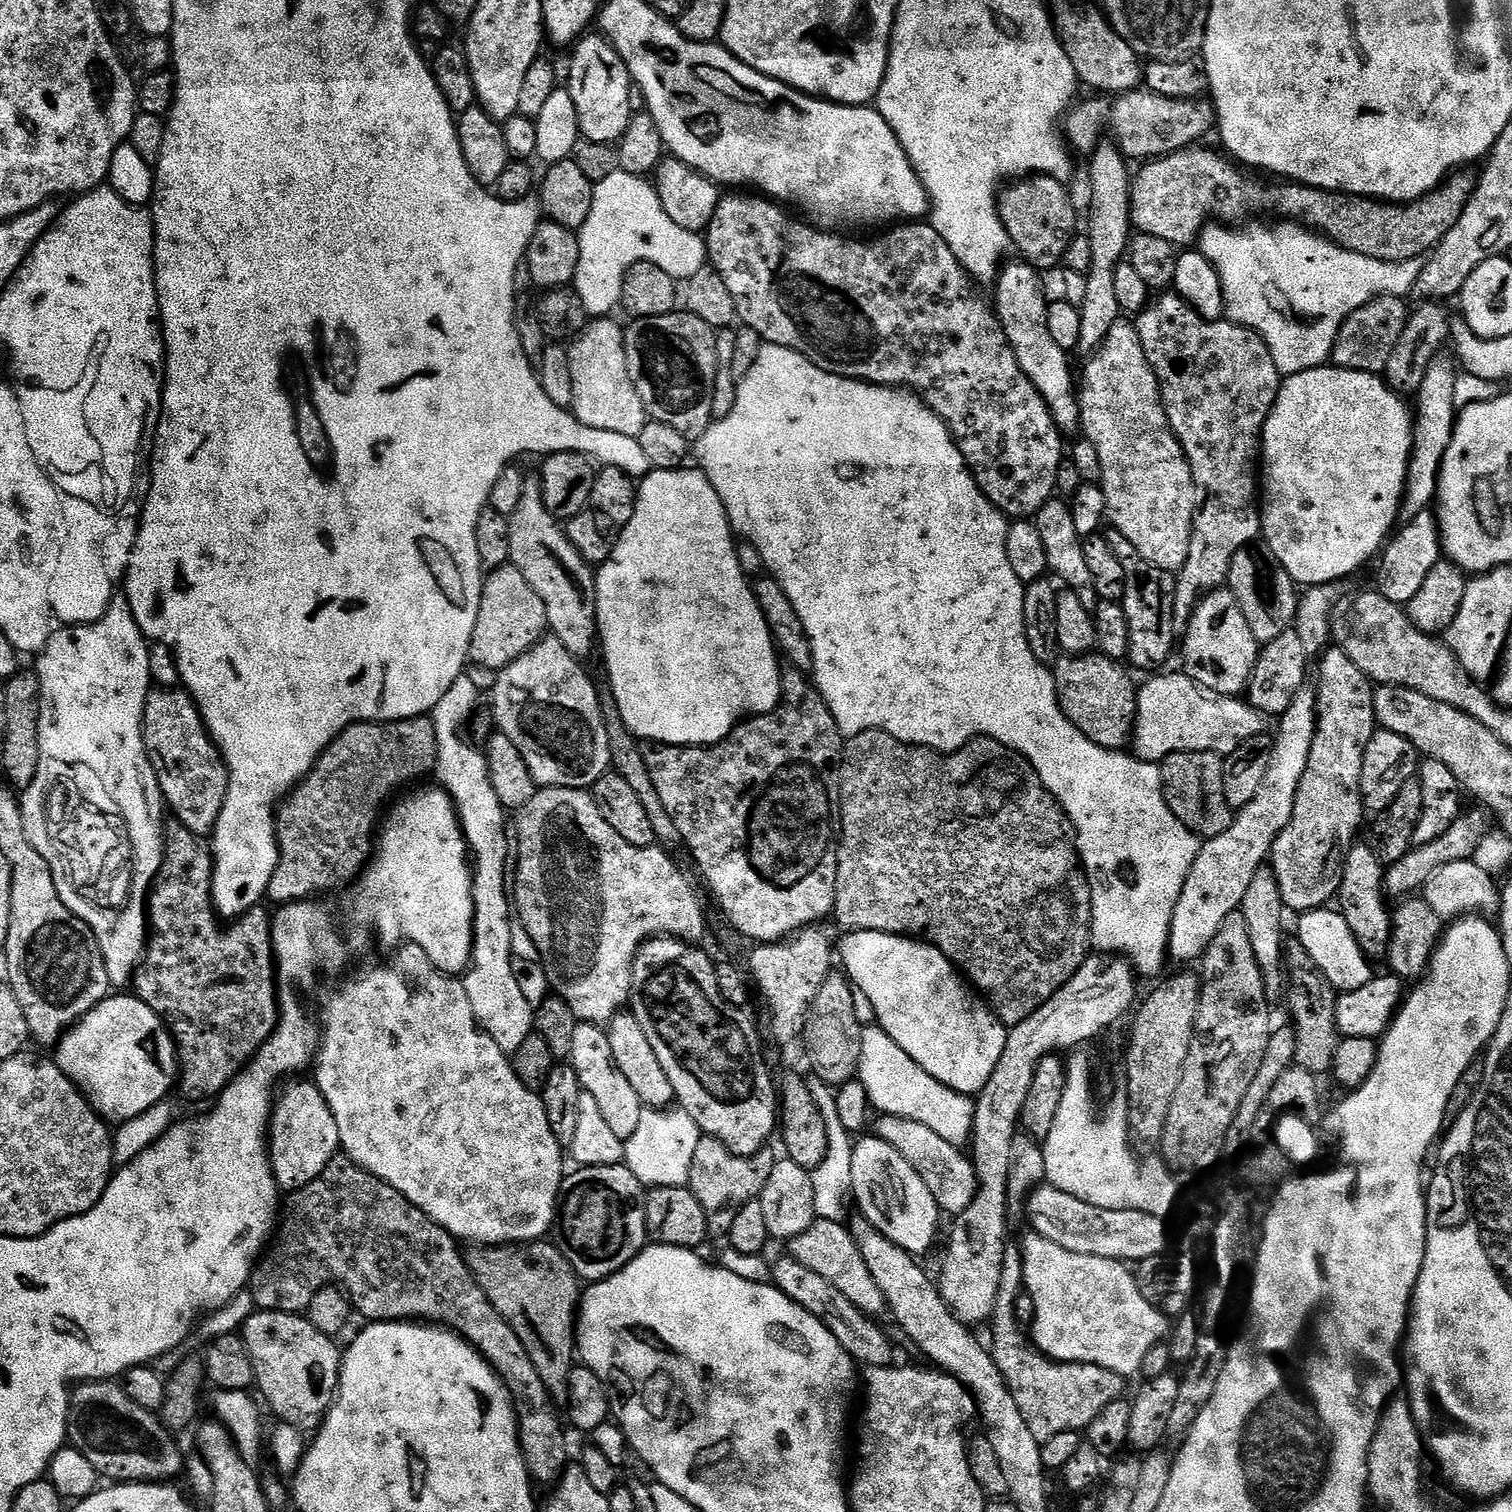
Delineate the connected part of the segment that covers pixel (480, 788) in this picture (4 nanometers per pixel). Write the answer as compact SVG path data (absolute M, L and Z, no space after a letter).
M461 674L454 682L454 686L450 686L450 690L446 690L446 694L442 694L440 701L432 707L430 718L434 722L434 738L438 738L438 758L434 776L435 779L440 779L437 780L439 787L443 788L454 802L460 819L460 829L464 831L470 860L474 865L472 897L476 917L472 931L472 963L463 977L466 998L470 998L470 1007L474 1010L474 1018L479 1022L482 1031L490 1034L490 1038L494 1038L494 1042L498 1042L498 1046L504 1052L511 1054L518 1050L518 1046L522 1046L522 1042L526 1042L528 1036L533 1035L534 1009L526 1002L511 965L513 954L510 912L513 905L508 904L506 896L506 884L510 877L510 870L506 866L506 826L510 820L502 802L498 802L498 794L494 794L494 786L490 786L488 757L483 751L478 752L472 746L473 741L470 739L470 725L479 700L480 692L476 689L475 682L468 677L468 674Z

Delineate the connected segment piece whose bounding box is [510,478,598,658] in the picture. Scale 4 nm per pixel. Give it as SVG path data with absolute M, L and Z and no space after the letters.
M525 479L522 490L522 502L518 502L518 510L510 518L510 564L534 586L534 594L542 598L542 606L546 606L546 618L551 635L562 642L562 646L577 658L585 658L598 648L598 629L596 627L596 577L593 569L578 554L575 546L568 541L567 531L561 521L546 510L546 502L542 498L539 479Z

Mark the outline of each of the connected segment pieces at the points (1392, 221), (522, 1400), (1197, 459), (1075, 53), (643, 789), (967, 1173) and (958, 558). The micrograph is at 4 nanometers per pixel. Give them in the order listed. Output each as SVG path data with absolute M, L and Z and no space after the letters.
M1204 147L1184 148L1169 156L1153 159L1141 167L1144 169L1140 173L1135 173L1132 181L1132 227L1137 233L1162 238L1177 246L1192 246L1199 241L1211 216L1216 219L1213 221L1224 226L1276 216L1272 218L1299 224L1354 254L1397 264L1419 256L1427 257L1450 226L1462 218L1462 210L1466 210L1466 202L1470 202L1478 179L1475 171L1457 170L1420 200L1405 205L1390 204L1370 200L1366 196L1324 192L1295 182L1263 184L1260 180L1243 176L1239 172L1241 169L1229 159Z
M337 1154L326 1166L326 1170L322 1170L322 1174L318 1178L314 1178L314 1182L310 1182L310 1186L291 1193L291 1195L283 1201L282 1219L279 1221L278 1231L274 1236L274 1243L267 1249L263 1259L253 1268L250 1291L257 1309L265 1312L291 1312L293 1314L300 1314L308 1309L310 1306L310 1298L314 1298L314 1294L318 1294L320 1288L326 1288L329 1287L329 1285L339 1286L348 1293L348 1299L351 1300L353 1309L355 1309L359 1315L361 1312L366 1318L365 1321L427 1322L433 1326L443 1326L447 1328L448 1331L455 1332L456 1335L461 1336L467 1344L471 1344L472 1347L483 1356L485 1362L496 1371L496 1375L507 1384L508 1393L512 1396L512 1403L516 1406L516 1423L520 1425L520 1449L524 1455L529 1476L532 1477L537 1485L548 1484L547 1486L555 1486L559 1484L564 1469L567 1468L570 1463L570 1457L568 1457L568 1440L564 1437L565 1425L562 1423L561 1413L560 1416L556 1413L557 1405L554 1403L552 1395L546 1390L544 1383L538 1378L538 1370L534 1370L534 1362L530 1362L530 1354L526 1354L526 1346L522 1346L522 1342L518 1342L518 1334L514 1334L514 1330L510 1330L506 1318L502 1318L502 1314L498 1314L498 1310L494 1310L494 1306L490 1306L490 1298L486 1298L486 1294L482 1294L482 1286L478 1286L474 1274L470 1274L465 1253L462 1251L462 1248L460 1252L459 1247L461 1248L461 1245L458 1243L456 1237L450 1235L442 1226L438 1226L438 1222L431 1220L425 1212L418 1210L418 1206L414 1206L414 1202L410 1202L405 1196L398 1194L398 1190L394 1190L394 1186L382 1182L382 1178L370 1174L361 1164L355 1164L347 1154Z
M1175 294L1153 299L1134 320L1134 331L1148 367L1160 384L1160 400L1169 426L1188 460L1188 469L1197 489L1202 493L1190 534L1190 554L1175 573L1174 626L1187 629L1194 610L1211 592L1225 587L1230 562L1238 550L1255 545L1261 539L1261 497L1258 495L1258 469L1262 464L1262 437L1276 396L1280 392L1282 373L1270 350L1252 328L1243 328L1227 318L1203 320L1189 304Z
M1060 4L1054 10L1054 27L1060 38L1060 45L1070 58L1070 66L1074 66L1077 81L1088 88L1093 88L1096 94L1123 94L1135 92L1142 84L1142 61L1126 46L1124 40L1113 30L1112 24L1099 7L1079 8L1076 4Z
M600 672L600 675L596 674L594 679L596 681L599 708L602 710L603 724L606 726L606 736L610 747L611 769L620 778L625 779L629 783L631 788L633 788L634 794L641 800L641 805L645 808L645 813L649 816L650 823L653 824L657 843L665 851L681 851L683 849L684 839L681 838L677 826L674 825L674 820L667 813L666 806L662 805L662 798L659 797L658 790L655 789L654 782L650 779L649 770L646 768L643 749L639 741L625 725L621 711L618 710L617 699L614 698L612 684L608 680L607 673Z
M887 1114L881 1115L879 1119L874 1128L875 1136L894 1146L894 1150L898 1150L898 1154L902 1154L902 1158L906 1158L914 1170L918 1170L918 1178L926 1182L926 1190L934 1194L936 1205L945 1213L952 1212L951 1214L967 1210L970 1202L974 1202L976 1193L976 1167L971 1159L965 1153L963 1156L960 1153L963 1151L957 1145L946 1142L946 1138L938 1138L930 1126L922 1126L922 1122Z
M764 344L758 354L758 362L754 362L754 366L750 366L750 374L746 374L743 380L739 381L736 390L734 410L730 410L730 414L726 414L726 418L712 423L709 428L701 434L699 440L695 441L694 460L695 456L697 462L700 463L697 464L699 471L703 472L704 477L710 482L710 486L714 486L718 498L722 498L728 520L732 523L733 533L735 533L741 541L749 543L750 546L754 546L754 548L758 550L767 575L771 577L771 579L779 582L782 590L786 590L786 598L790 598L790 602L794 602L794 610L798 610L798 618L802 618L802 626L806 630L806 638L810 642L810 650L812 651L811 675L814 677L816 691L819 692L821 698L828 703L830 714L834 714L834 722L838 722L840 735L847 738L849 736L857 736L863 732L869 732L870 730L878 730L879 732L885 732L894 738L898 738L903 744L915 744L917 748L926 748L941 754L956 752L959 748L966 746L974 739L987 738L998 741L1003 748L1007 748L1009 752L1023 758L1027 763L1031 764L1032 768L1036 771L1036 777L1044 783L1044 789L1060 803L1060 807L1064 809L1064 813L1068 816L1068 822L1076 841L1076 850L1080 853L1083 867L1088 874L1088 884L1092 887L1091 947L1095 949L1097 953L1115 954L1127 960L1141 977L1158 975L1164 968L1164 960L1167 961L1169 959L1168 935L1170 934L1170 926L1174 918L1174 906L1178 906L1178 898L1182 898L1182 886L1186 886L1186 878L1190 874L1190 866L1194 866L1194 858L1198 858L1198 854L1200 853L1202 847L1201 837L1197 836L1195 832L1188 831L1188 828L1185 827L1184 824L1174 818L1174 814L1170 810L1170 806L1164 797L1164 790L1160 787L1159 763L1138 760L1135 755L1125 754L1120 750L1109 750L1098 746L1094 742L1090 742L1090 738L1086 738L1086 734L1078 731L1078 729L1068 721L1064 711L1060 709L1060 703L1056 697L1056 678L1053 669L1040 664L1038 658L1034 658L1034 654L1026 642L1024 615L1022 614L1022 602L1024 601L1026 585L1020 581L1018 574L1014 574L1014 570L1010 567L1010 560L1006 558L1006 534L1008 533L1009 521L1006 519L1004 513L999 512L999 510L997 510L993 504L989 503L987 498L980 493L980 489L976 486L976 479L973 478L972 473L969 472L968 466L962 458L962 454L957 450L956 443L952 440L952 433L948 431L948 427L944 425L944 422L939 420L938 417L924 405L924 401L911 391L881 388L878 384L864 384L861 380L848 380L844 376L835 376L826 370L818 370L818 366L814 366L814 362L810 362L805 356L794 351L793 348L783 348L777 344Z

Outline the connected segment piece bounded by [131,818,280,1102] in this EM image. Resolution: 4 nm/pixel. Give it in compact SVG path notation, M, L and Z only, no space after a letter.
M180 820L167 821L162 866L156 871L146 901L152 937L131 983L134 995L160 1015L172 1033L178 1049L178 1092L180 1088L181 1094L192 1102L219 1097L271 1038L280 1019L278 969L272 946L273 913L257 906L225 926L212 904L212 853L200 844L201 837L186 830Z

